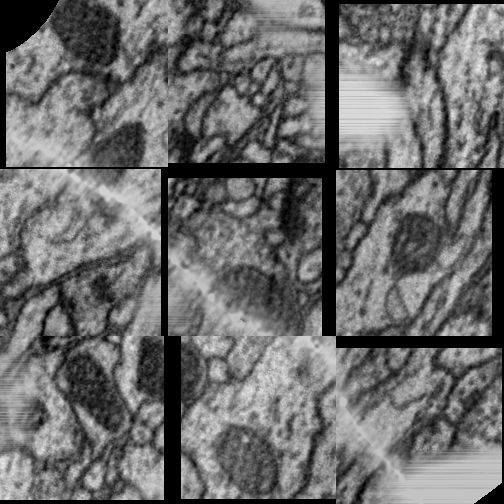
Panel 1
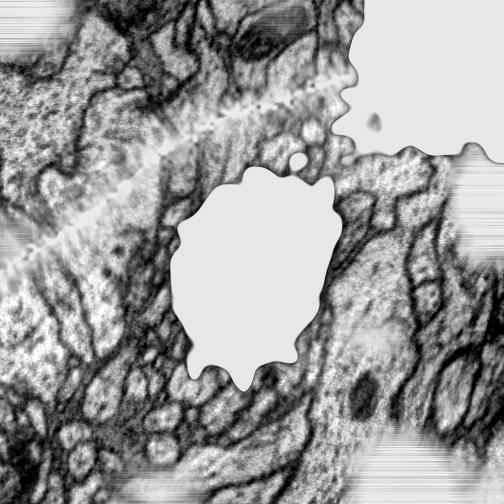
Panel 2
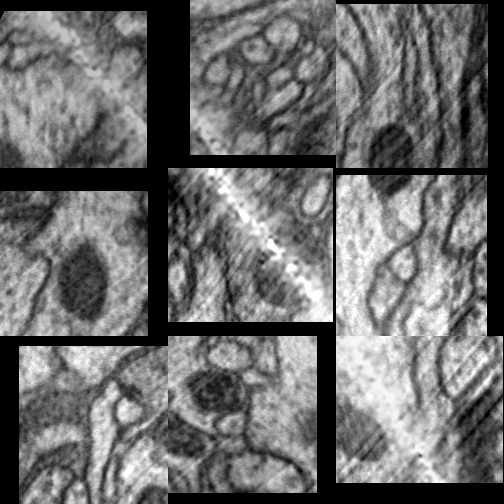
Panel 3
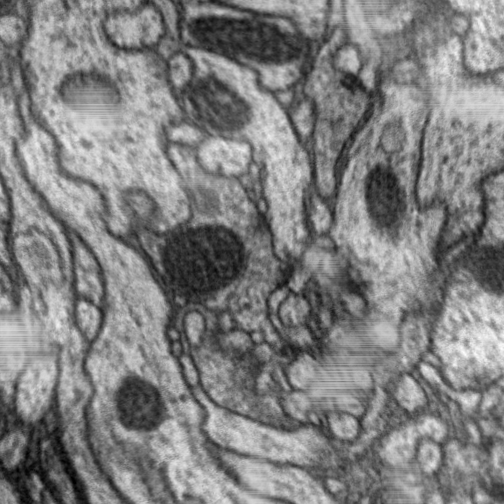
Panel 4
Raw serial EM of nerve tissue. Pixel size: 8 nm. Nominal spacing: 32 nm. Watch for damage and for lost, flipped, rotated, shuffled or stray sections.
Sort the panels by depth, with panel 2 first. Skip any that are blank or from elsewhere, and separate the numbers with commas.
2, 4, 3, 1

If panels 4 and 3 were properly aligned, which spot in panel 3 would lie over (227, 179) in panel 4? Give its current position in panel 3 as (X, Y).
(237, 341)

